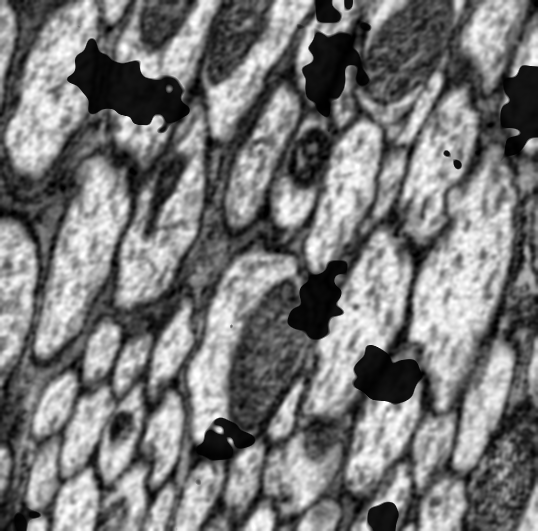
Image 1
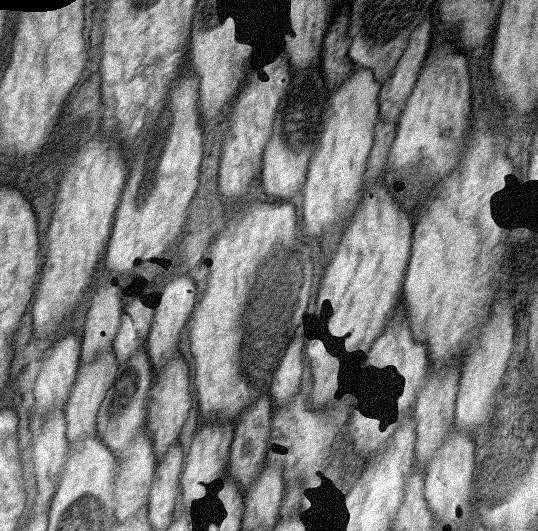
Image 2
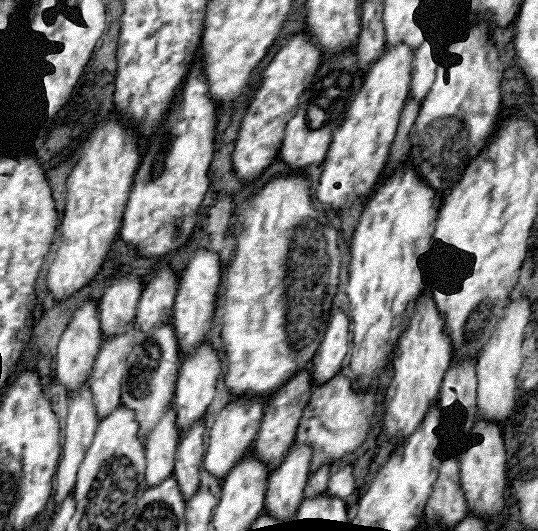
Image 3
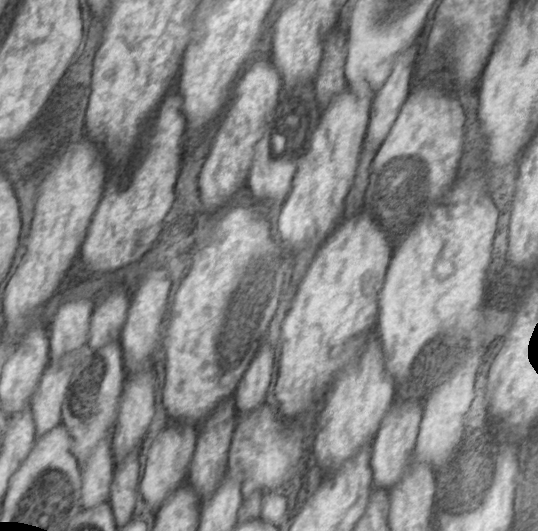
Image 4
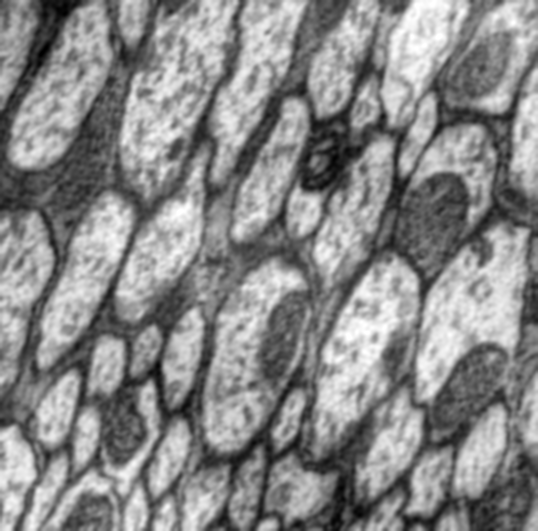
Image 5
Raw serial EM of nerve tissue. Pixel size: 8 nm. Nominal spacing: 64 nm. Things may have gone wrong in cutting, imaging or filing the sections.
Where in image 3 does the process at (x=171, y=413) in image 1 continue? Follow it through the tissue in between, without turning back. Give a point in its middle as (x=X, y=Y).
(x=196, y=390)

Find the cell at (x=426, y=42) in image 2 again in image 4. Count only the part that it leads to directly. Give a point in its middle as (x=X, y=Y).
(x=386, y=106)

